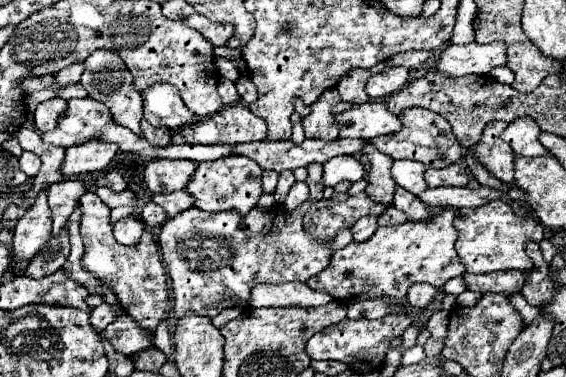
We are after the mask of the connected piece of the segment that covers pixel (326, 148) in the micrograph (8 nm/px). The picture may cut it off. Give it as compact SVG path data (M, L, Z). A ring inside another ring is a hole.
M306 138L302 144L294 144L292 140L260 140L260 142L250 142L250 144L236 144L232 154L240 154L240 156L248 156L254 162L260 164L262 170L294 170L298 166L308 166L312 162L320 162L324 164L326 160L338 156L338 154L358 154L362 150L362 146L366 144L366 140L334 140L334 142L322 142L322 140L312 140Z

